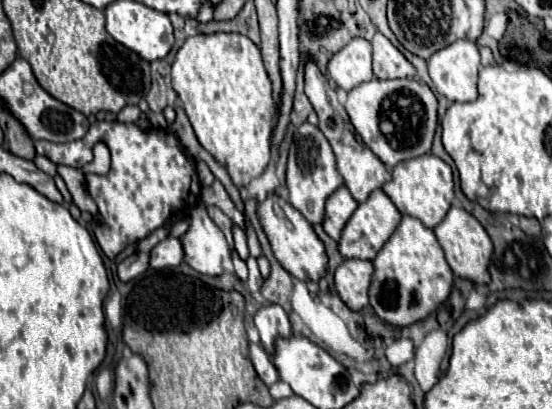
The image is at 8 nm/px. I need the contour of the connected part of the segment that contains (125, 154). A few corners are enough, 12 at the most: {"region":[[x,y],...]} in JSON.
{"region":[[95,121],[69,143],[37,141],[57,165],[111,151],[87,173],[115,257],[199,201],[193,159],[169,131]]}

